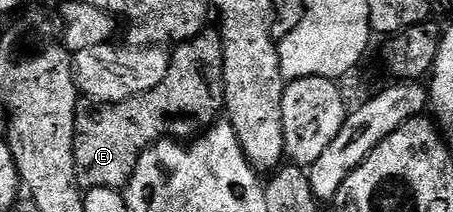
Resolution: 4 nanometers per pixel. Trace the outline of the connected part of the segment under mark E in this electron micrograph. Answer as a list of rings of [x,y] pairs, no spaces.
[[[208,28],[202,30],[197,37],[190,38],[187,42],[178,43],[170,51],[170,56],[171,63],[169,64],[169,72],[165,72],[165,80],[161,80],[161,84],[157,84],[157,88],[153,88],[141,96],[133,96],[124,102],[109,102],[106,104],[92,104],[87,100],[80,101],[77,108],[77,116],[75,117],[75,167],[77,168],[77,180],[84,191],[89,191],[93,188],[113,188],[114,190],[122,191],[126,187],[128,180],[135,175],[137,160],[153,143],[164,140],[191,140],[220,121],[221,115],[224,113],[225,68],[223,67],[223,41],[221,40],[218,29]]]

